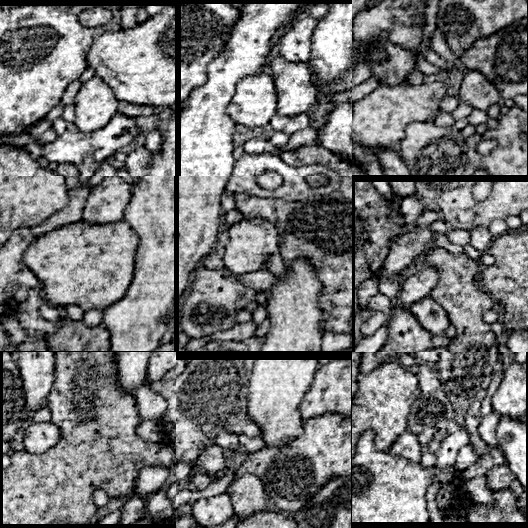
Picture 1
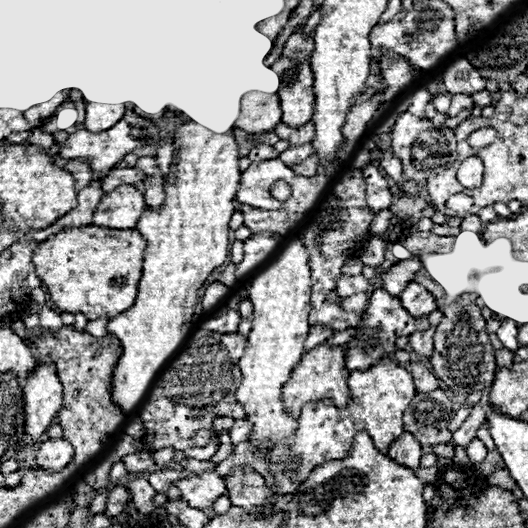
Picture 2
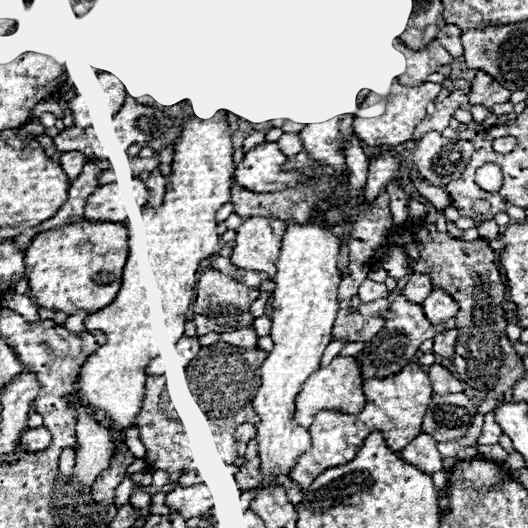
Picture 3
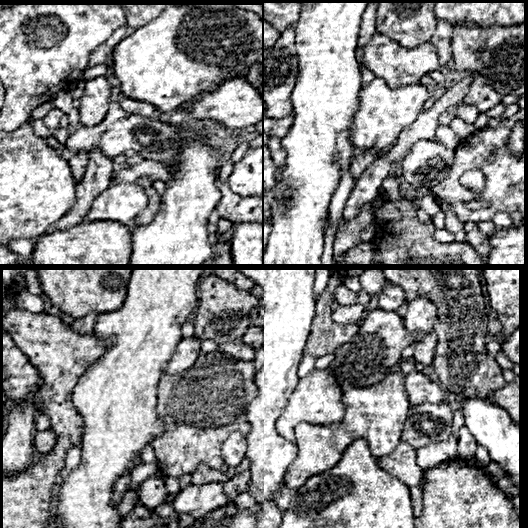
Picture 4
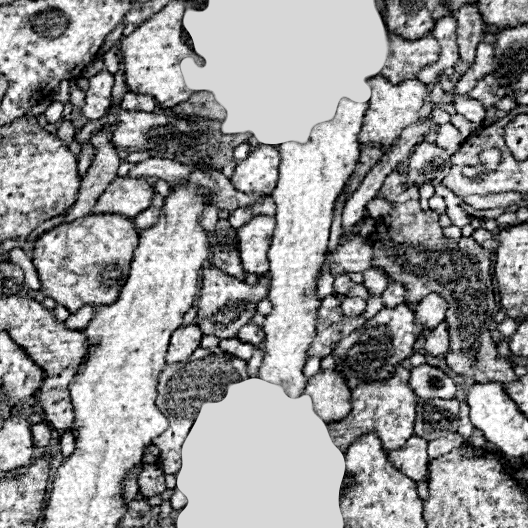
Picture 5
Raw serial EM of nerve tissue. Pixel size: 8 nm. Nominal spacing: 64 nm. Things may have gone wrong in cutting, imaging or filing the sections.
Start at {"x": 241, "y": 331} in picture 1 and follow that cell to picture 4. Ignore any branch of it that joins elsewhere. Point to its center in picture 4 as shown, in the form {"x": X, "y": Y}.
{"x": 239, "y": 349}

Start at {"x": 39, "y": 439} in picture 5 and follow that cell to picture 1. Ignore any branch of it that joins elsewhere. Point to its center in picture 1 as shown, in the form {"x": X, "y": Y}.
{"x": 40, "y": 437}

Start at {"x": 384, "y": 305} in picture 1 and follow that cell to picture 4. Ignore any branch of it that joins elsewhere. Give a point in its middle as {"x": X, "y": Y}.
{"x": 344, "y": 297}

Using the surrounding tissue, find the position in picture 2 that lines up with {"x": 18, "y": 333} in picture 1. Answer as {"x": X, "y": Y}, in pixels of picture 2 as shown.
{"x": 27, "y": 341}

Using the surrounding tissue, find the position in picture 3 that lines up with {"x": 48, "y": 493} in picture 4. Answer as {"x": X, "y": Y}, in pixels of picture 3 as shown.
{"x": 40, "y": 488}

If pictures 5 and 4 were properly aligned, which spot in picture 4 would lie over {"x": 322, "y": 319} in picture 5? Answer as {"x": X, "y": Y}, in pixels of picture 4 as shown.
{"x": 312, "y": 325}

